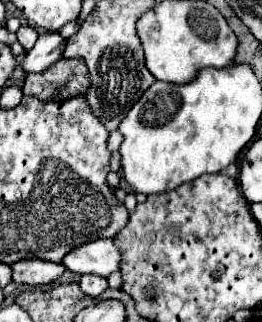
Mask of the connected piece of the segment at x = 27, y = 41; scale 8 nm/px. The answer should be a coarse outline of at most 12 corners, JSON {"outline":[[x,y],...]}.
{"outline":[[20,26],[18,42],[30,50],[38,40],[34,26]]}

